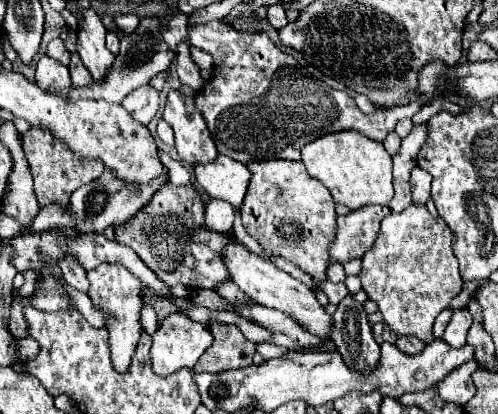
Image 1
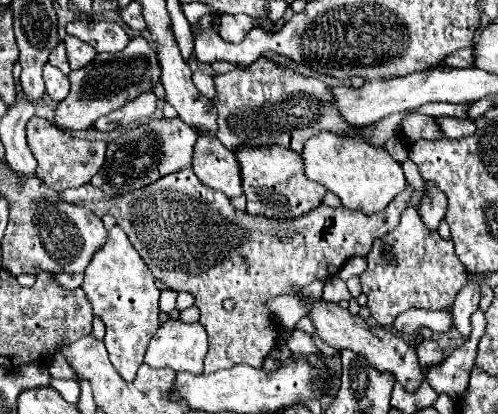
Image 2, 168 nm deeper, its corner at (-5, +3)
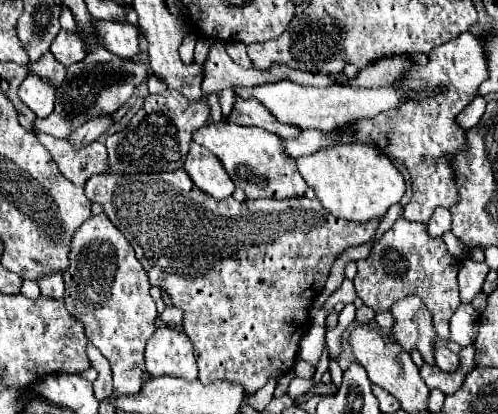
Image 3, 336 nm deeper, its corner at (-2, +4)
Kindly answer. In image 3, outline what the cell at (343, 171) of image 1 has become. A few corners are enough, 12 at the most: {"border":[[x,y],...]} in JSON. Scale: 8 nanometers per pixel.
{"border":[[372,145],[296,159],[336,217],[384,217],[404,177]]}

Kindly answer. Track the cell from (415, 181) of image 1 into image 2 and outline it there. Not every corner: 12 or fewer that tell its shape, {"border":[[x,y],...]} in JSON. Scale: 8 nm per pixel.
{"border":[[433,182],[421,198],[419,216],[437,232],[447,212],[447,198]]}

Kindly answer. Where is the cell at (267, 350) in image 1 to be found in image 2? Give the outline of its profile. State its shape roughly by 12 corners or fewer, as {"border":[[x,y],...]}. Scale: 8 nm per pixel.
{"border":[[293,330],[287,346],[293,354],[317,354],[313,336]]}

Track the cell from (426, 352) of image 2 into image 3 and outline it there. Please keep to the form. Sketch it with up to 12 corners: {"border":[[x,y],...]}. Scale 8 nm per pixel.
{"border":[[440,343],[434,361],[442,371],[456,371],[458,355]]}

